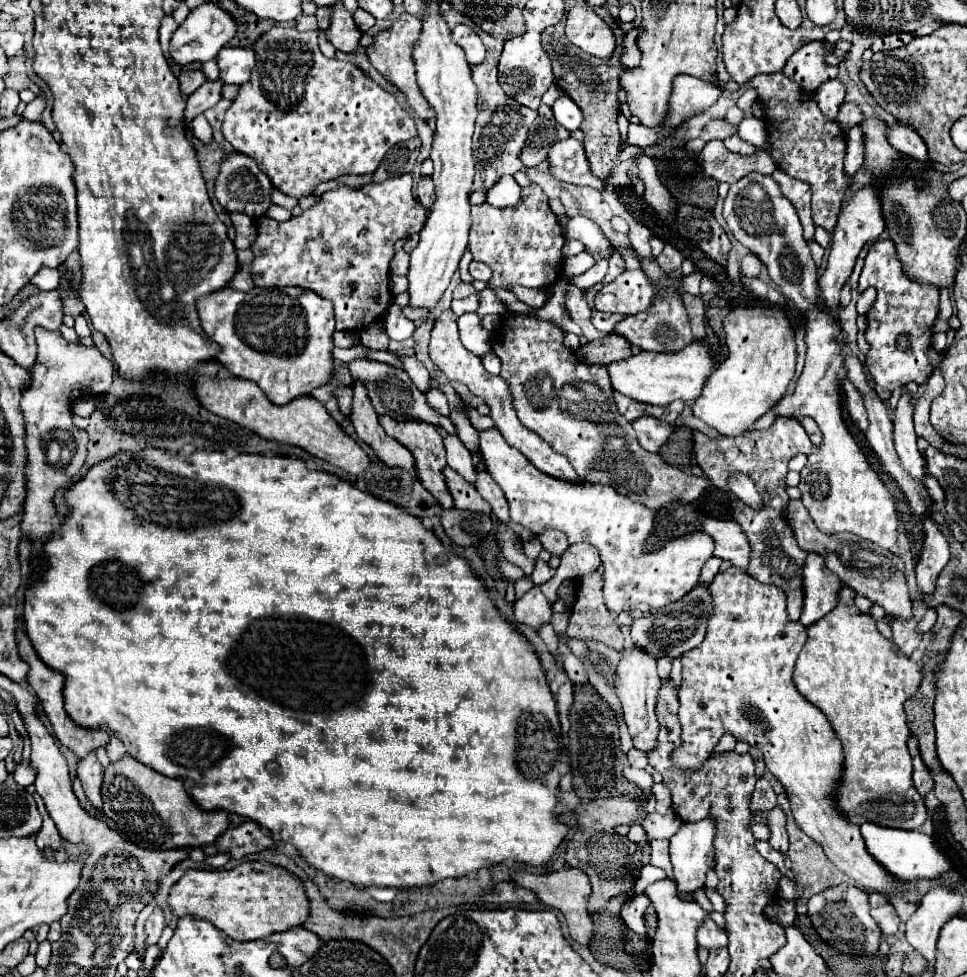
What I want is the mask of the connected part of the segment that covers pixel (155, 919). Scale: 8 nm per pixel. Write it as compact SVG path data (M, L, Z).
M156 907L154 913L152 913L152 915L148 917L148 921L146 921L146 935L148 935L146 945L158 943L160 933L162 933L164 927L166 927L166 923L164 923L164 911L162 911L160 907Z

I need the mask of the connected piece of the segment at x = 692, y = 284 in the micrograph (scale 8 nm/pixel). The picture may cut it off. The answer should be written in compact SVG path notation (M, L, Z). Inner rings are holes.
M692 271L690 275L684 277L684 289L690 293L690 295L700 295L700 279L702 279L702 271Z

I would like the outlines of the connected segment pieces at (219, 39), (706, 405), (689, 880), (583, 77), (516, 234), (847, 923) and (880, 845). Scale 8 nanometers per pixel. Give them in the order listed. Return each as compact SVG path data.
M206 1L202 5L198 5L196 9L192 9L188 13L188 17L184 19L182 25L178 25L178 29L172 35L170 41L170 55L174 61L178 61L180 65L188 65L192 61L210 61L214 57L218 57L220 49L224 49L230 39L234 37L234 33L238 31L234 17L220 5L216 5L214 1Z
M762 305L734 307L730 315L724 319L724 329L726 329L726 345L728 345L730 355L704 383L702 395L692 405L692 413L694 417L702 419L706 425L710 425L712 429L716 429L718 433L726 437L740 437L746 431L750 431L750 427L754 427L754 423L784 397L786 387L790 379L794 377L796 343L794 343L794 333L784 313L772 307L762 307Z
M712 817L694 821L694 823L682 823L682 827L676 831L676 835L670 837L670 859L674 867L674 879L678 883L678 891L692 893L698 887L704 885L706 871L714 865L714 837L716 837L716 821Z
M548 27L542 33L542 47L552 59L556 83L564 89L566 95L570 95L576 101L576 105L584 113L580 131L584 133L584 149L590 161L590 169L598 179L608 181L614 169L614 157L622 153L620 133L618 133L618 115L622 113L622 109L618 101L620 87L618 83L614 83L614 59L602 61L594 55L582 53L582 49L578 49L576 45L570 45L568 39L554 43L554 27Z
M538 185L524 187L524 197L516 207L494 209L486 203L472 207L472 227L468 234L468 247L473 259L486 263L492 269L488 287L478 293L478 315L508 313L508 305L496 297L494 289L510 289L512 285L544 289L552 287L560 277L560 249L564 245L562 229L556 227L554 213L548 207L548 197Z
M850 883L832 885L832 887L810 897L808 917L812 921L812 927L820 935L820 939L828 947L832 947L834 951L850 953L850 955L874 955L874 953L878 953L882 931L870 915L870 903L868 903L866 891L862 891Z
M866 821L862 827L862 837L866 841L866 849L874 855L874 859L884 865L892 875L900 881L922 881L922 879L936 879L950 869L950 861L946 855L936 847L936 843L920 833L920 831L904 831L904 829L890 829L882 825L874 825Z

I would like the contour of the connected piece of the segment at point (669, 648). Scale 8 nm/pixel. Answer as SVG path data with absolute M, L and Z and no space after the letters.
M698 583L690 593L686 593L686 597L662 607L654 615L636 619L632 623L632 633L630 633L632 641L638 647L644 647L654 657L660 657L664 653L670 657L678 657L678 655L690 651L692 647L698 647L704 641L712 607L714 607L714 601L710 597L710 587Z

